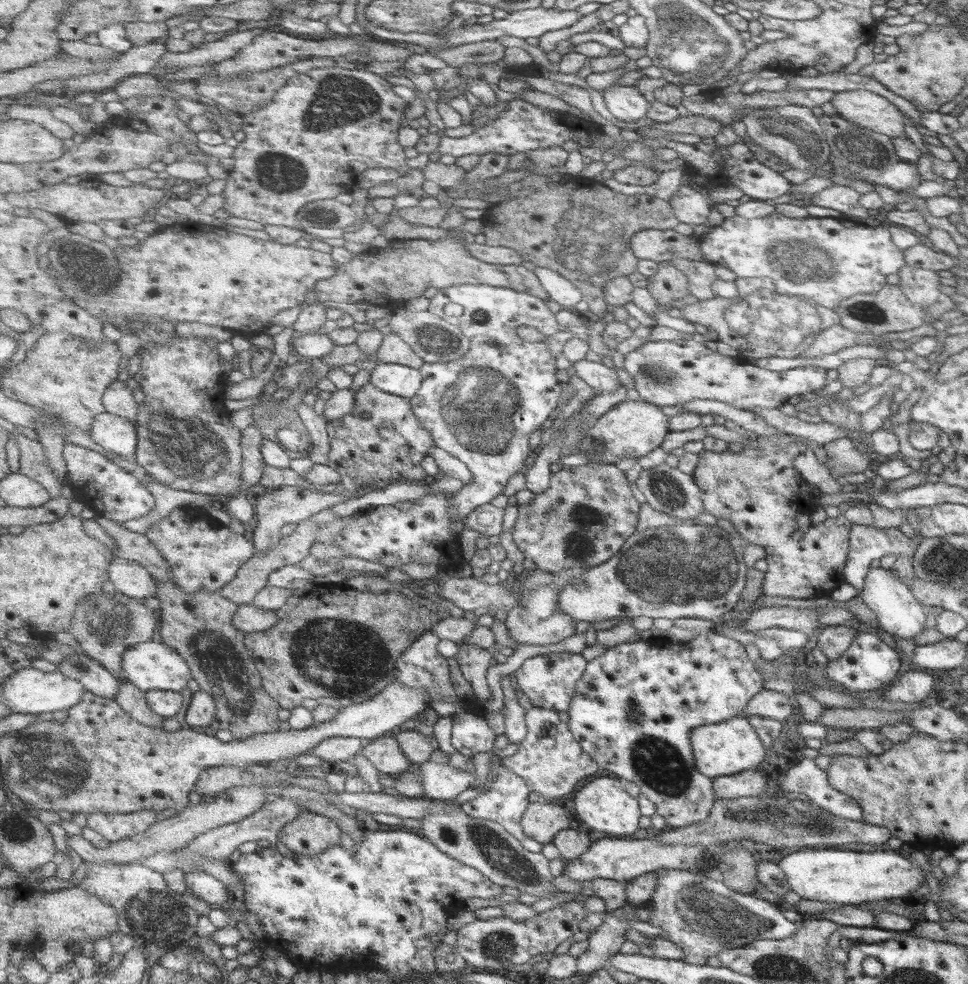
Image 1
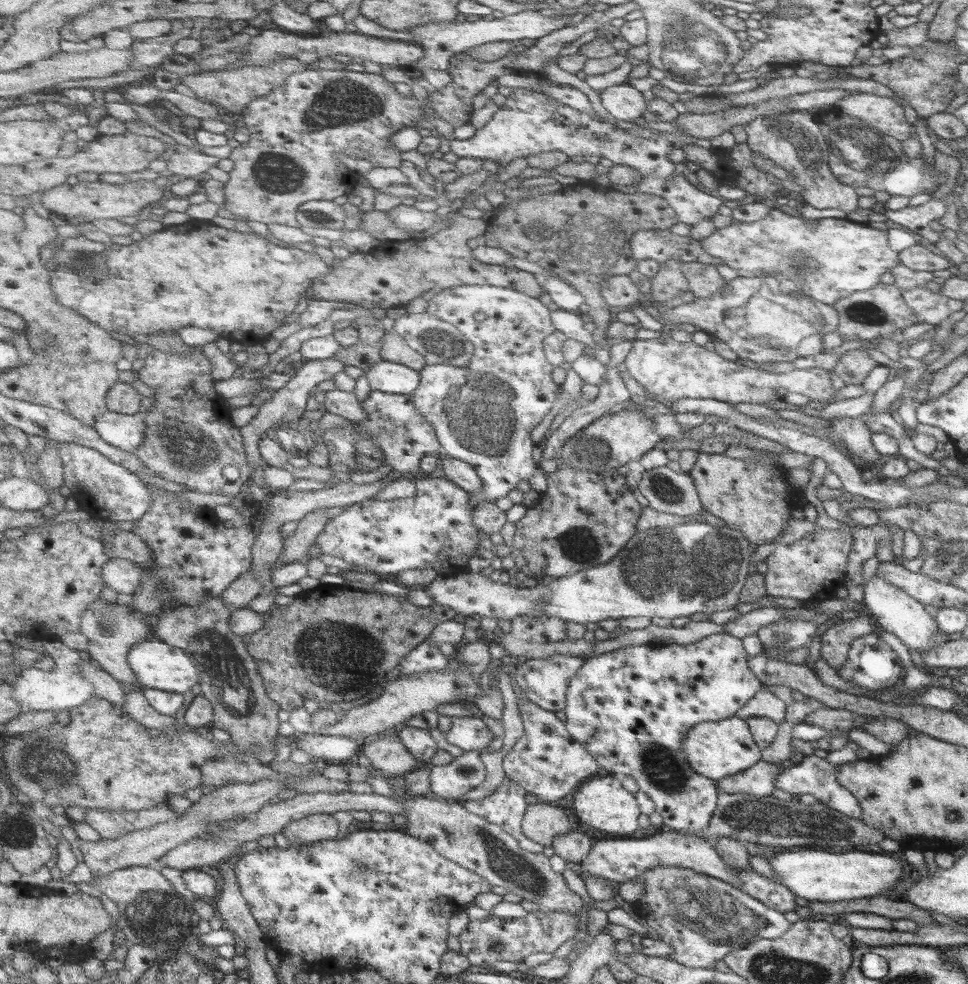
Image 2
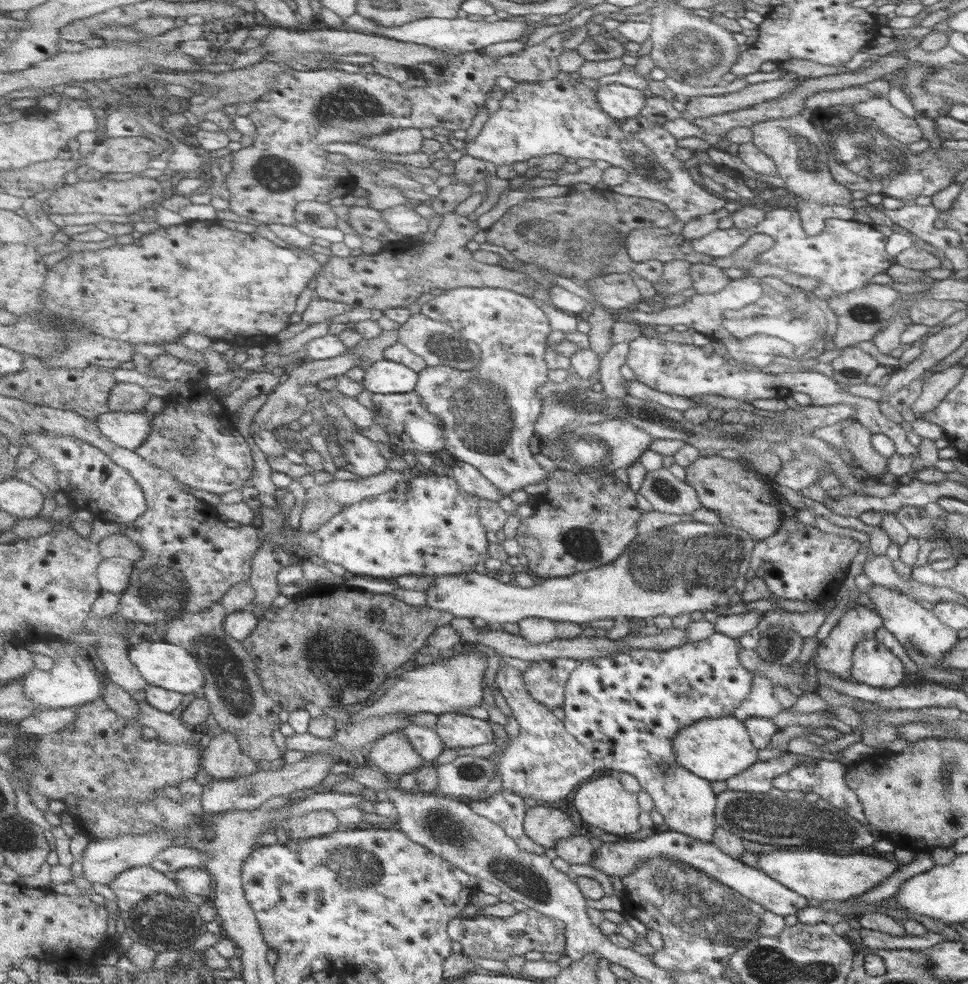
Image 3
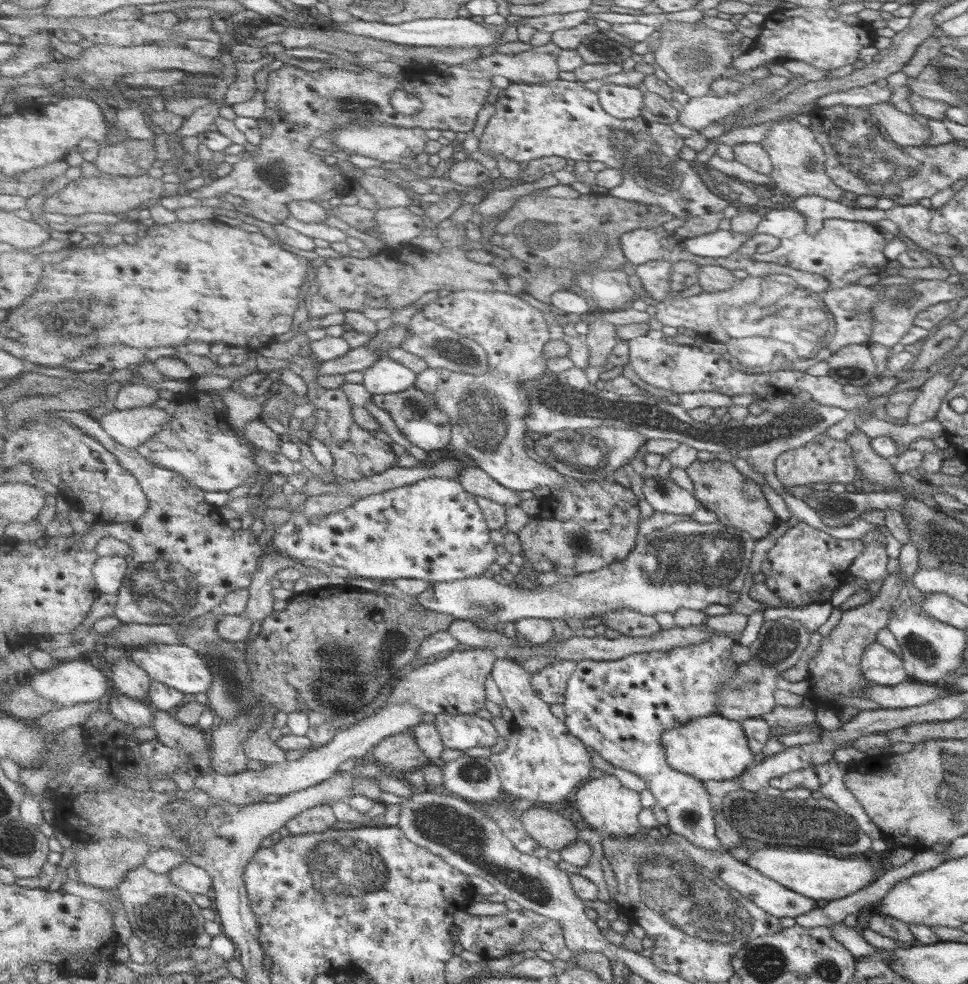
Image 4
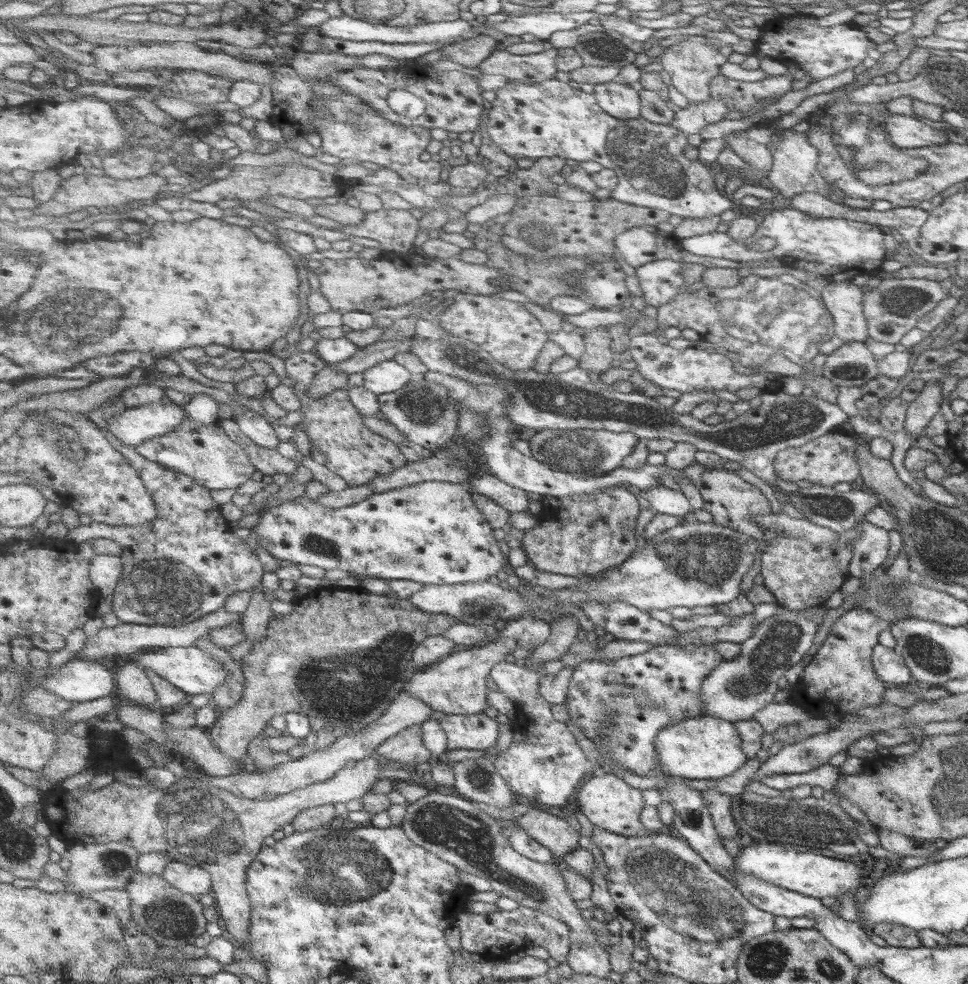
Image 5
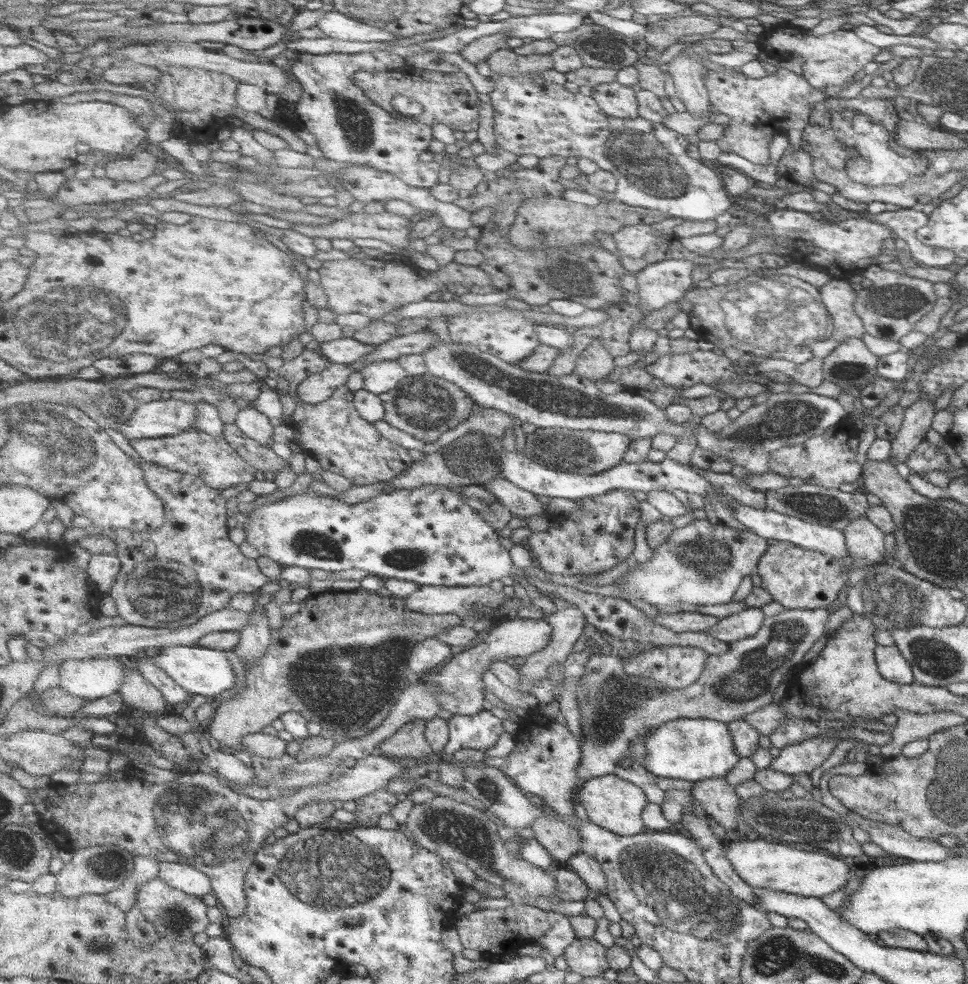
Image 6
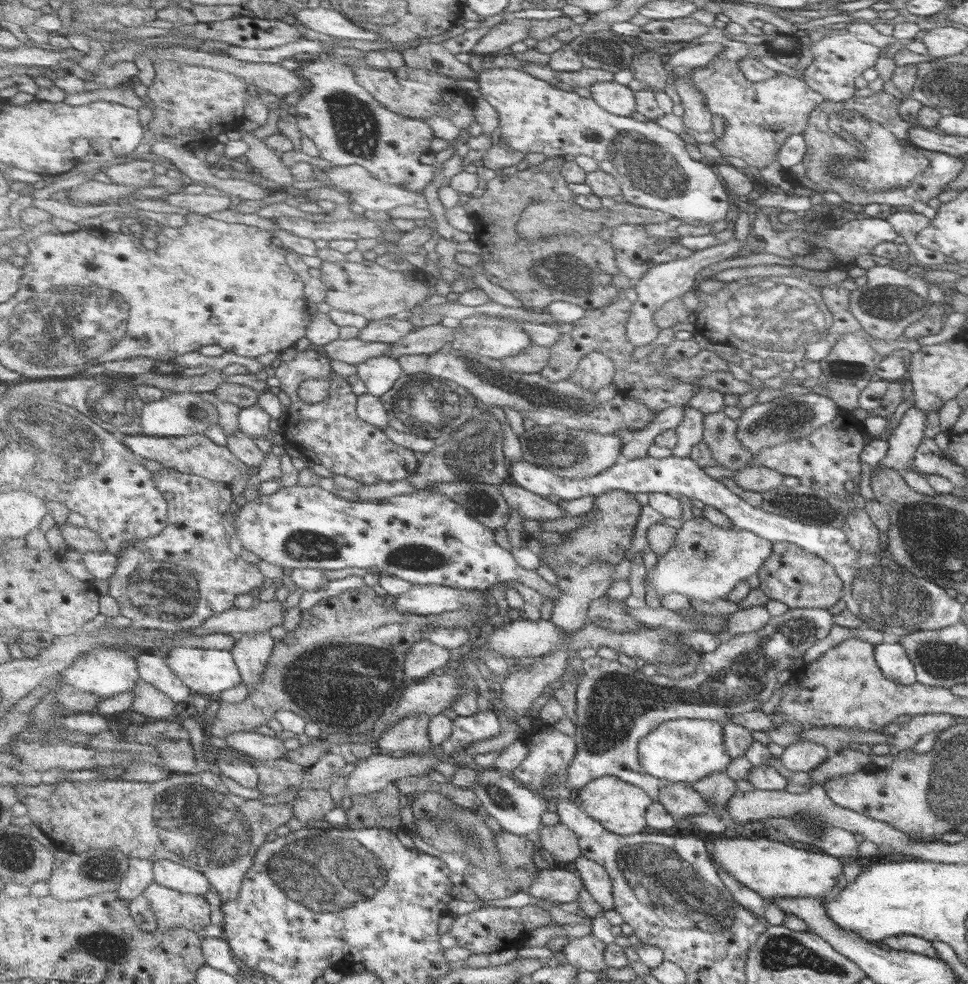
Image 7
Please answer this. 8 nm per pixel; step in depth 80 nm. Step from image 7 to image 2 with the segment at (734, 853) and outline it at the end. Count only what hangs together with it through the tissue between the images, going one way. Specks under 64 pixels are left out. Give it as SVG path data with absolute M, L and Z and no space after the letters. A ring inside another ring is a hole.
M785 850L784 853L777 852L770 864L782 885L789 887L796 896L816 902L842 902L888 896L888 892L896 890L896 886L906 876L902 860L876 850L848 850L843 853L836 853L834 850Z

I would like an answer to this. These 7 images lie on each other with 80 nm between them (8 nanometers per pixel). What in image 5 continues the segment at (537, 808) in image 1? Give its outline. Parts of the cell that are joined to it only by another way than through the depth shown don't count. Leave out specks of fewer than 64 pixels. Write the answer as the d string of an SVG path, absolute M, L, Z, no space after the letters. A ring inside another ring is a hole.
M532 806L518 824L528 831L538 842L552 849L552 852L562 858L566 853L580 847L582 834L568 820L543 812Z

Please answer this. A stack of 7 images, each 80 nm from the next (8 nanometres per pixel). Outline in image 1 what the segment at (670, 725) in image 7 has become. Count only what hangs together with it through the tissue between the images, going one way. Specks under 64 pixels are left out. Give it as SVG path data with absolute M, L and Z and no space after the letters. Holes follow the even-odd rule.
M738 716L718 725L705 725L693 731L690 742L695 754L698 770L711 779L721 776L732 776L756 768L766 758L766 748L762 746L758 734L750 726L746 716Z

